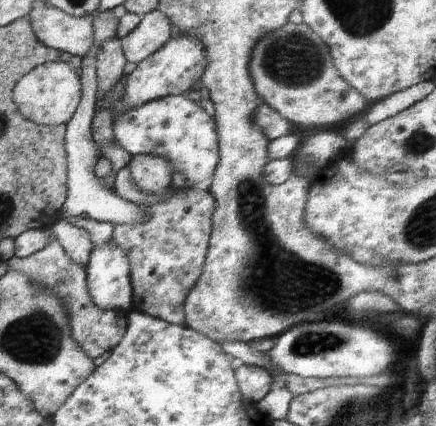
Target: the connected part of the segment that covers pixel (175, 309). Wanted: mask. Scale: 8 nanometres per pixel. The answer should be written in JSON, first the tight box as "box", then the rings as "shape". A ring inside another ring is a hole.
{"box":[112,183,216,326],"shape":[[[186,183],[186,190],[173,189],[177,191],[165,201],[145,207],[149,215],[142,222],[115,224],[112,235],[113,243],[125,250],[130,263],[133,288],[130,310],[178,326],[184,325],[187,294],[202,274],[216,208],[210,190],[199,190],[192,185]]]}

